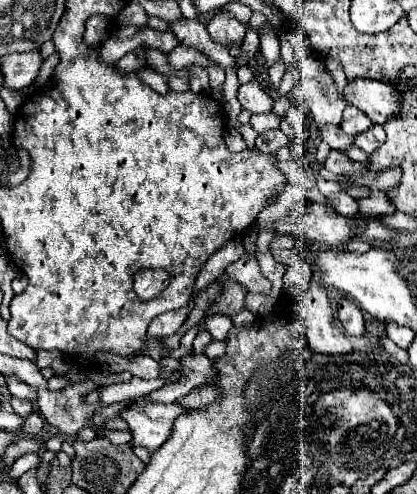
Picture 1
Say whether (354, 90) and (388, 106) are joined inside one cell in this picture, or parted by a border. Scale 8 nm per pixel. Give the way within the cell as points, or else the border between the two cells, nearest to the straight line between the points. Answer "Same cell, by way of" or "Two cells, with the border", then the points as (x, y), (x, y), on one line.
Same cell, by way of (371, 96)

